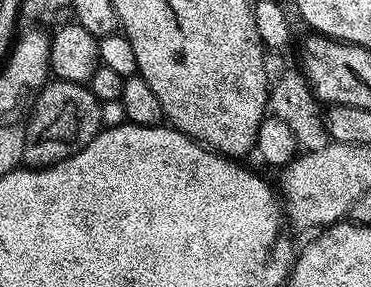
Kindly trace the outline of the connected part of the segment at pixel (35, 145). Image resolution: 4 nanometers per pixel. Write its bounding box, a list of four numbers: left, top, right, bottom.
[22,79,103,169]

